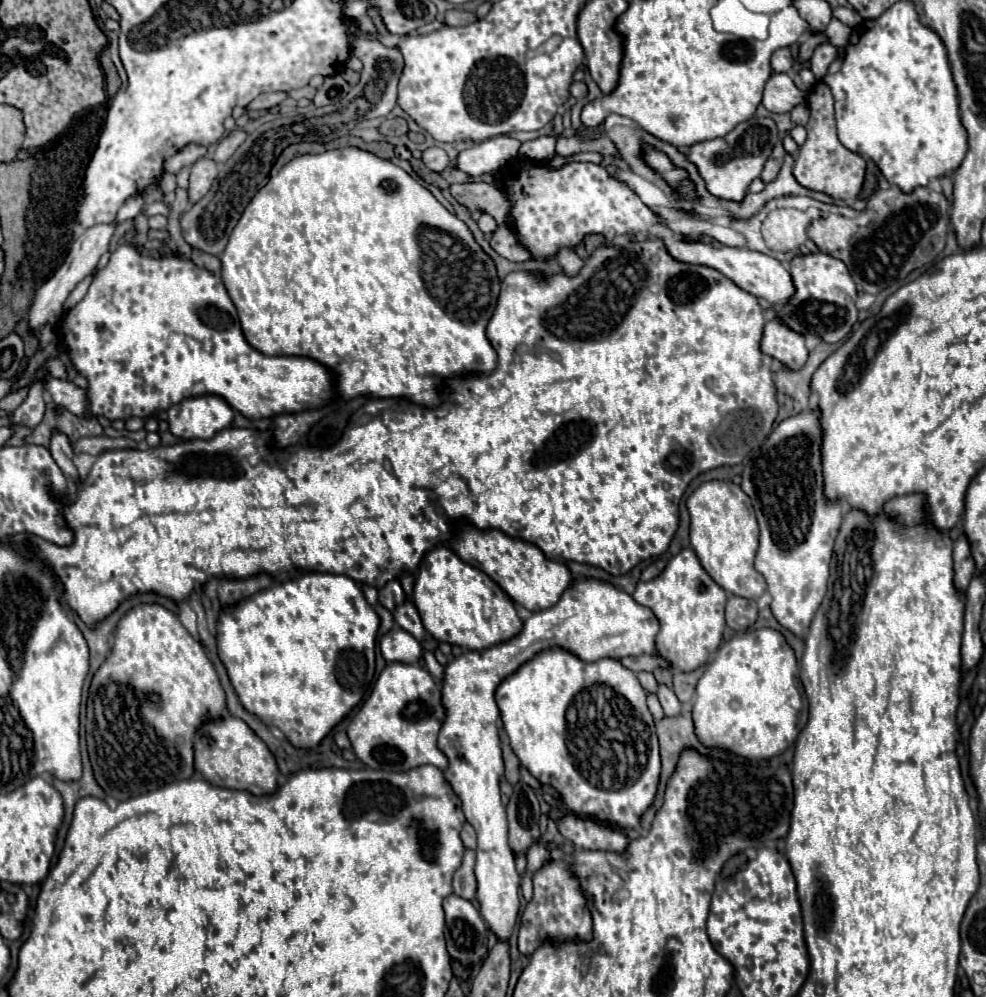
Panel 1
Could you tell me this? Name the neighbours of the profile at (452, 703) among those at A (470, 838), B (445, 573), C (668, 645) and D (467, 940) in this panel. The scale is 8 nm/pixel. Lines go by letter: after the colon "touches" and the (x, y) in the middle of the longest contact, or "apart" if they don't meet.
A: touches (475, 832)
B: touches (499, 642)
C: touches (654, 616)
D: touches (484, 920)

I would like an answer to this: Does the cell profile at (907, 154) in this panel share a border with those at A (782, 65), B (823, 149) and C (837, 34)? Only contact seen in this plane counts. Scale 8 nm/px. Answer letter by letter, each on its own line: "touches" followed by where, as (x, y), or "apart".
A: apart
B: touches (835, 123)
C: touches (848, 39)

